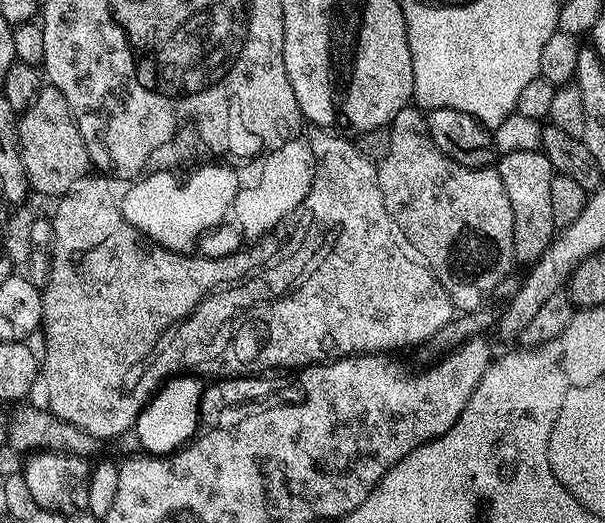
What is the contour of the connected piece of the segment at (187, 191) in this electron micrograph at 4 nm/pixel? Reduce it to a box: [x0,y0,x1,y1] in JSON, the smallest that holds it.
[123,168,236,252]

